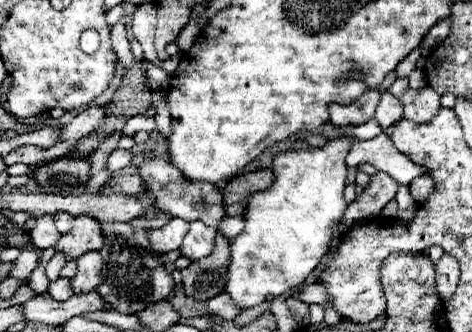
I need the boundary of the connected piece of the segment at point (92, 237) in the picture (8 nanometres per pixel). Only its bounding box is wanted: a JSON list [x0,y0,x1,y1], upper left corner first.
[56,217,104,259]

